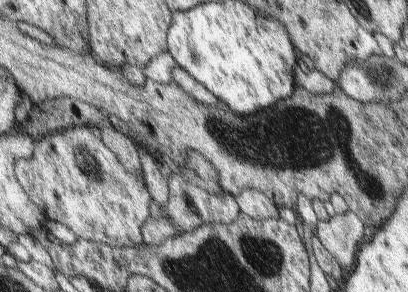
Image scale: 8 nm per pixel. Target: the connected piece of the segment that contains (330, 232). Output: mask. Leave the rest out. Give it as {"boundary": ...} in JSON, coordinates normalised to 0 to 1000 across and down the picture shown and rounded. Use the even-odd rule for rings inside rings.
{"boundary":[[[865,723],[821,729],[804,757],[775,757],[772,805],[836,921],[865,918],[877,839],[892,812],[882,750]]]}

